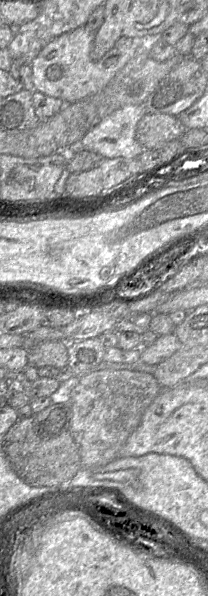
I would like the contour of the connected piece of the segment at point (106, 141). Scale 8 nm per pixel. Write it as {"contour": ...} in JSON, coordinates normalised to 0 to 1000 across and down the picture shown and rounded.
{"contour":[[[692,173],[591,178],[438,215],[375,247],[471,257],[510,267],[663,265],[697,250],[654,233],[654,215],[697,191]]]}

